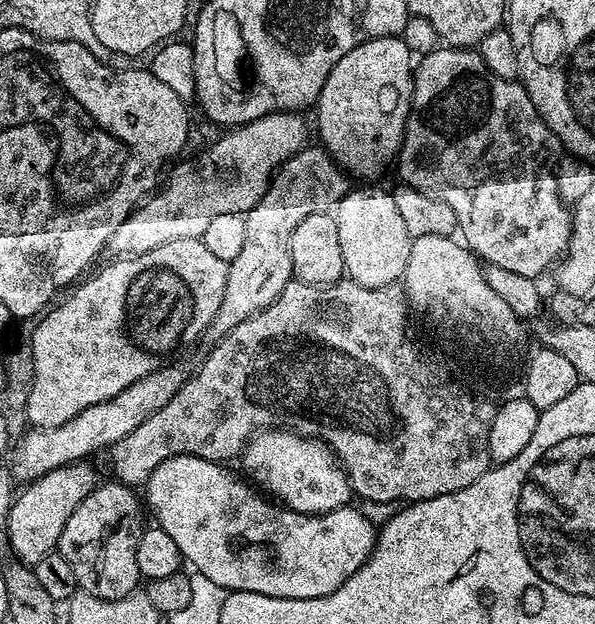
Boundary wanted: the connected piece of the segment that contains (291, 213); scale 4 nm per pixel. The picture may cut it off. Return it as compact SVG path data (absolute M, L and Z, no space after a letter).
M321 146L310 147L303 147L302 151L282 162L281 168L274 173L270 189L264 194L264 198L260 198L260 202L256 202L256 206L252 206L252 210L245 213L244 247L241 248L240 254L236 254L234 260L229 261L226 269L228 282L224 286L224 302L220 302L220 310L208 329L209 335L214 335L214 338L228 335L233 328L240 326L240 322L251 320L273 303L294 276L292 254L290 253L292 230L296 230L296 226L300 226L300 222L304 222L304 218L317 212L333 209L338 201L351 191L352 184L349 184L351 181L348 179L347 173L335 164L330 153Z

